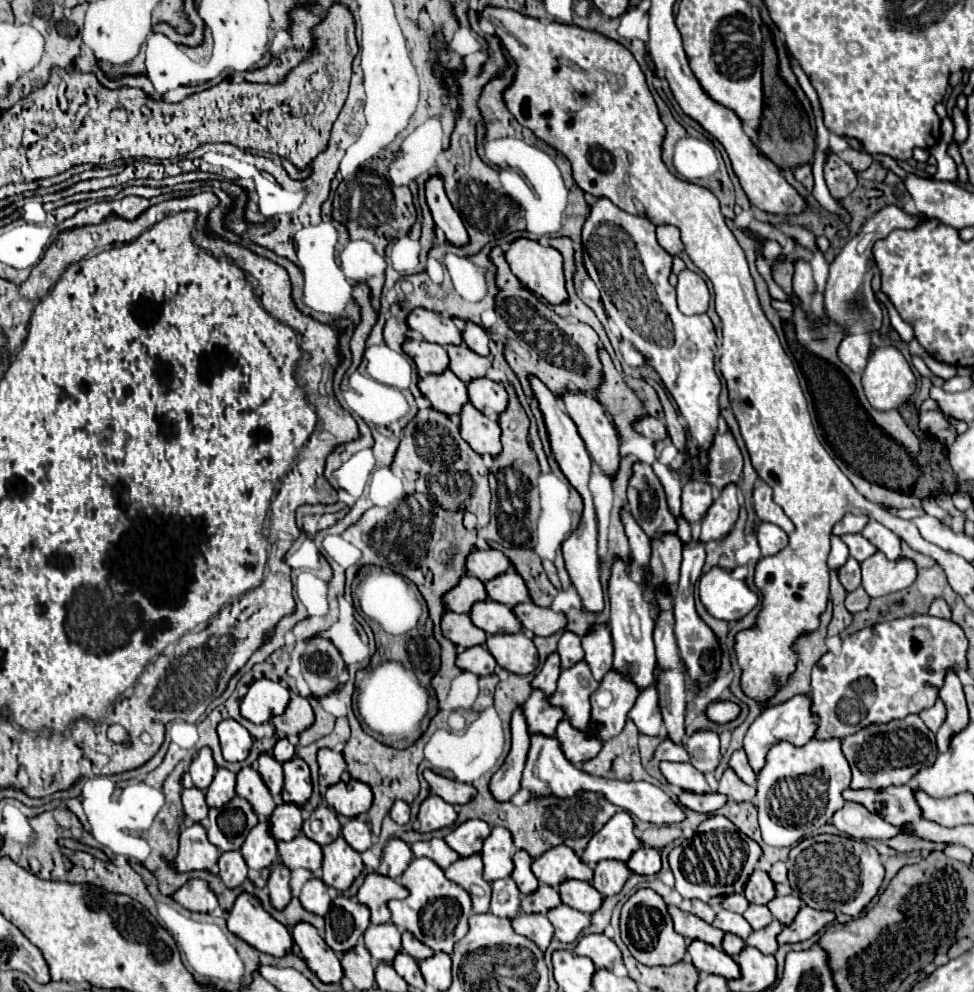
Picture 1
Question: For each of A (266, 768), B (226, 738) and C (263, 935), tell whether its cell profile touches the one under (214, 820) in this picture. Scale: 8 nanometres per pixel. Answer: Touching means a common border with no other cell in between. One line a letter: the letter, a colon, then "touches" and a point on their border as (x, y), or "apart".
A: apart
B: apart
C: apart

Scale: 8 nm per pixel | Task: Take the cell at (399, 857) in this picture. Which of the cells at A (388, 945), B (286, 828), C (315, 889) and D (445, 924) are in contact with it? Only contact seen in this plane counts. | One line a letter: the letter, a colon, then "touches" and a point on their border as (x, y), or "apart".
A: apart
B: apart
C: apart
D: touches (405, 868)

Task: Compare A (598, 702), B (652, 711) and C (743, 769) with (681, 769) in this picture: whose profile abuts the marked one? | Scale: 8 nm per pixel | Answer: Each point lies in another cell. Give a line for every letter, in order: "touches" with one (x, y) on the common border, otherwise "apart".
A: apart
B: apart
C: apart

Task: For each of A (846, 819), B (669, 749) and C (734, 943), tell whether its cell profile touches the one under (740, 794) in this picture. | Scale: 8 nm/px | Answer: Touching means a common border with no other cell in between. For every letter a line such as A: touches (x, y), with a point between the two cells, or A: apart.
A: apart
B: apart
C: apart

